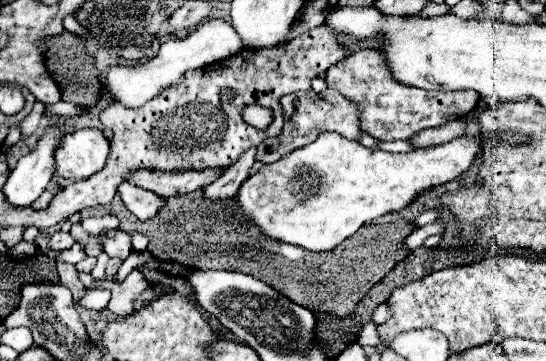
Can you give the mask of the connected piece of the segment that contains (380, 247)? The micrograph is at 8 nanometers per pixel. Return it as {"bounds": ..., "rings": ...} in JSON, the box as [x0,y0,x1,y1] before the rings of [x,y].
{"bounds":[80,190,416,316],"rings":[[[196,190],[192,194],[180,194],[166,198],[164,208],[156,212],[150,220],[138,220],[125,205],[117,193],[112,202],[106,206],[87,207],[80,212],[81,218],[100,217],[106,214],[114,214],[120,218],[120,230],[134,234],[136,230],[150,236],[148,250],[154,258],[166,260],[166,262],[178,262],[190,270],[234,270],[242,274],[250,274],[268,286],[274,286],[276,292],[282,292],[282,296],[288,296],[294,304],[300,304],[312,312],[332,312],[336,316],[348,316],[354,312],[358,300],[366,296],[366,292],[384,278],[400,260],[404,260],[410,250],[404,246],[410,232],[416,228],[414,222],[398,220],[390,224],[364,224],[354,236],[346,238],[338,248],[330,252],[306,252],[304,248],[282,244],[278,240],[270,240],[258,226],[254,226],[248,216],[238,208],[236,198],[230,200],[206,200],[204,190]]]}

